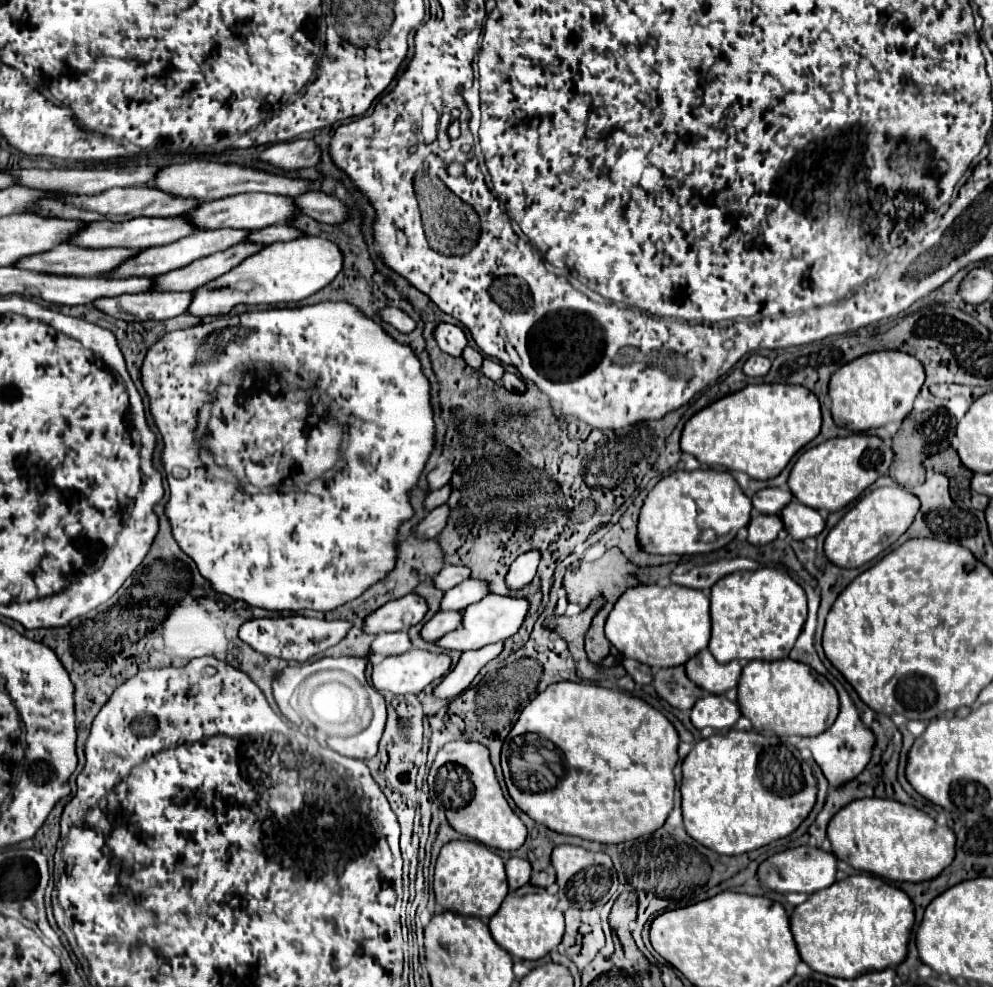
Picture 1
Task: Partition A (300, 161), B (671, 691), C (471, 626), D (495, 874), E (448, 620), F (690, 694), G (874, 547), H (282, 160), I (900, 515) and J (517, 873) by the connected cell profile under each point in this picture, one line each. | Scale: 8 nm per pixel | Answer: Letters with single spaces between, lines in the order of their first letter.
A H
B F
C
D
E
G I
J

